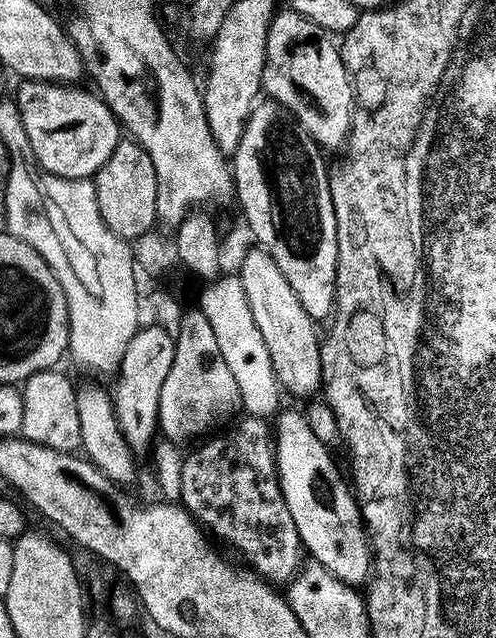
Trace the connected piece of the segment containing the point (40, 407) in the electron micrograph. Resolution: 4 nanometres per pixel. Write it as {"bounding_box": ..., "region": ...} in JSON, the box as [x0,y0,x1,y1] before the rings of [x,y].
{"bounding_box":[21,368,81,452],"region":[[[59,368],[42,370],[33,376],[29,376],[27,381],[22,383],[23,429],[21,434],[30,442],[36,442],[54,450],[75,452],[80,449],[79,441],[81,440],[81,420],[77,420],[77,396],[75,395],[77,386],[76,383],[71,383],[61,371],[62,369]]]}

